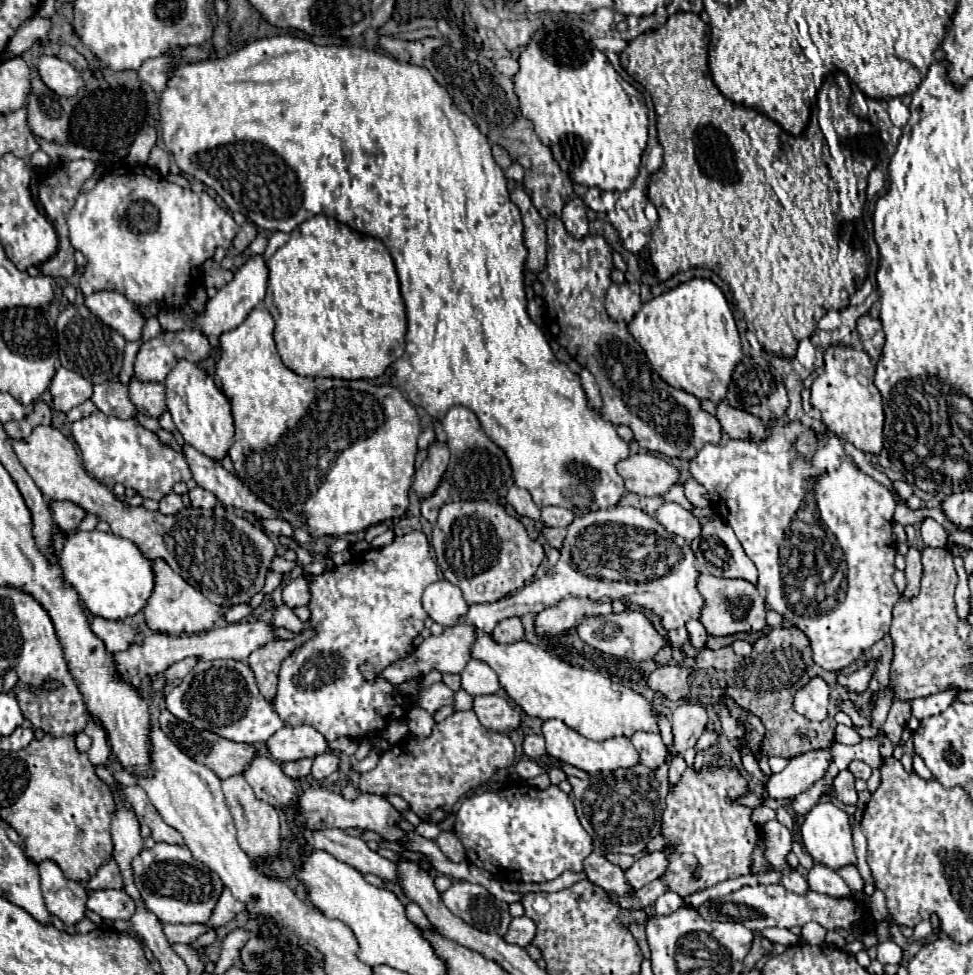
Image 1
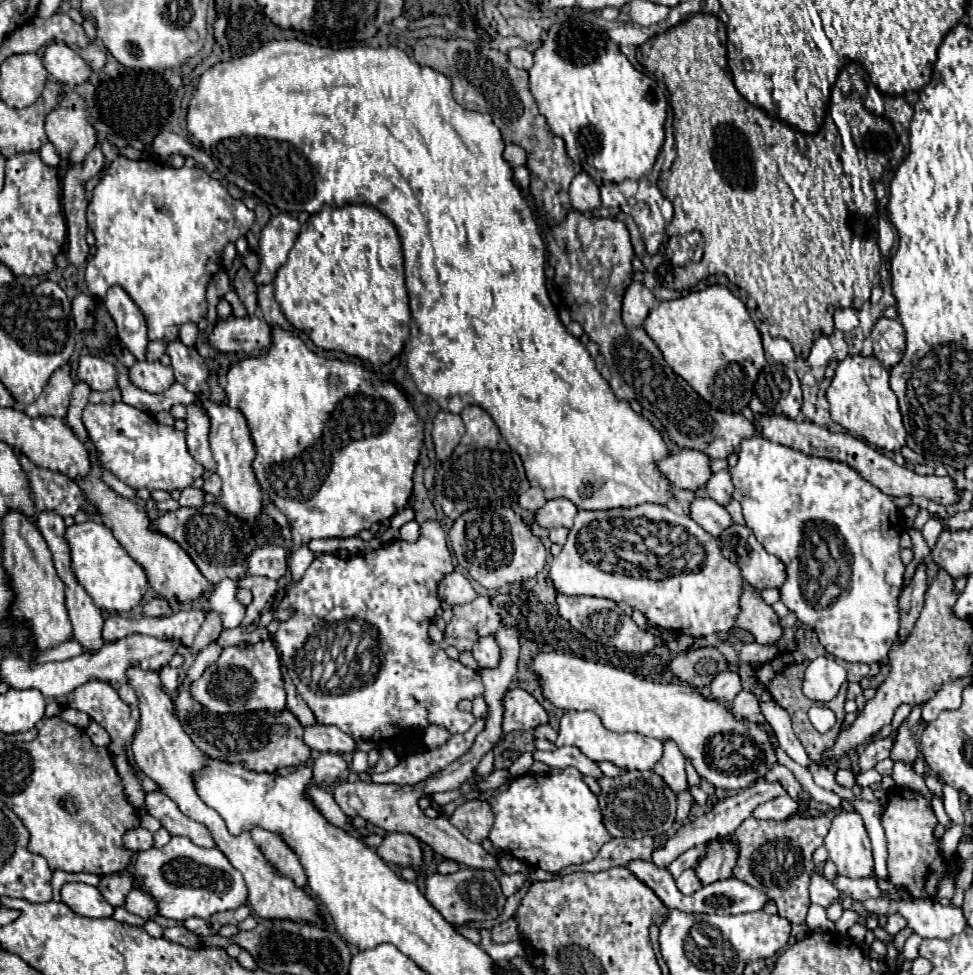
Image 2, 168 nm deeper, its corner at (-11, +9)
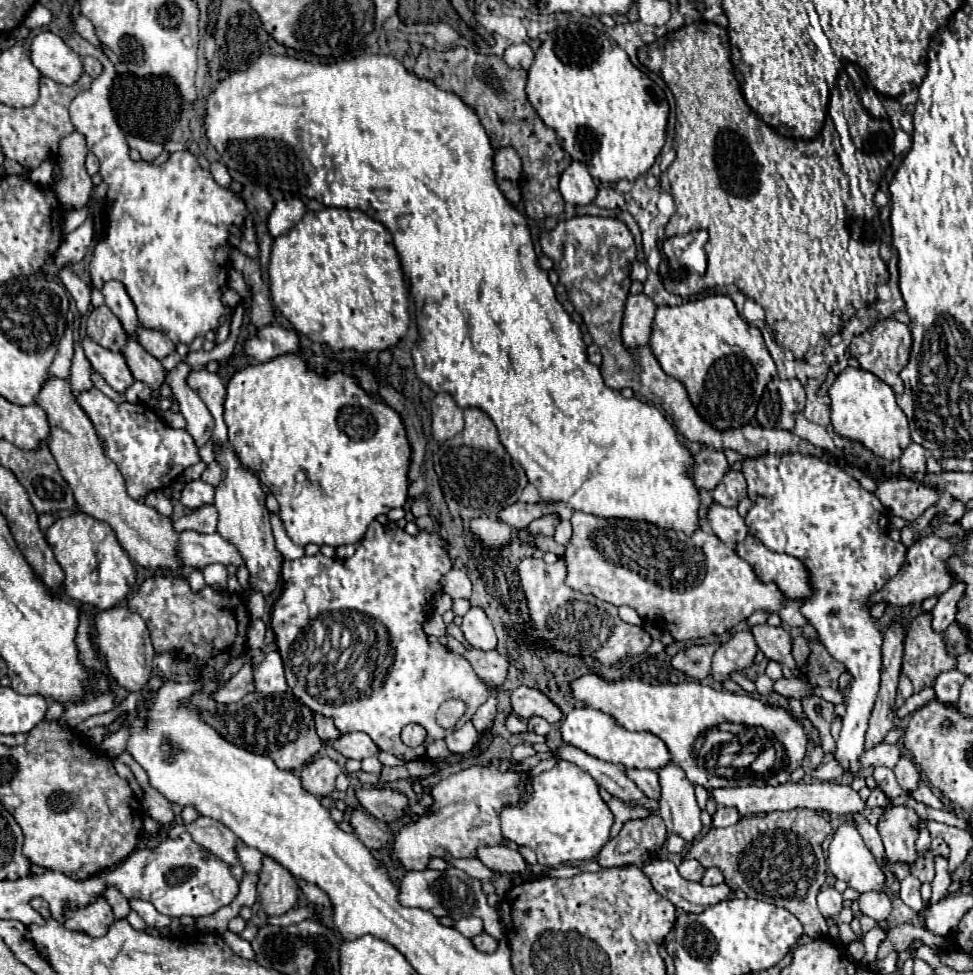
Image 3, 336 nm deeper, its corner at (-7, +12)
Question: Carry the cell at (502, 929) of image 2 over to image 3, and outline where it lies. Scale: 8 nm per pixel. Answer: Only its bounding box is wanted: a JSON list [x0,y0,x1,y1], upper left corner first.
[472,932,498,952]

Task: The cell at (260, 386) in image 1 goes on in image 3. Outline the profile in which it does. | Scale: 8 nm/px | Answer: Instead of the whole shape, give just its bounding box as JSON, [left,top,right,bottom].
[224,354,410,548]

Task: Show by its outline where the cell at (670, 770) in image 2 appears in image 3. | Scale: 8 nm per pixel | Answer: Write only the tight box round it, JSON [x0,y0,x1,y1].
[660,764,700,842]

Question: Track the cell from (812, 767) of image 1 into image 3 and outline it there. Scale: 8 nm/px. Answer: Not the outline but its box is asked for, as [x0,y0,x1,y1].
[902,612,956,692]

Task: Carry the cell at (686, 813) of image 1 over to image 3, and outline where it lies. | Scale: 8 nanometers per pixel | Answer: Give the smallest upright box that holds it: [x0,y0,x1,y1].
[702,868,724,886]

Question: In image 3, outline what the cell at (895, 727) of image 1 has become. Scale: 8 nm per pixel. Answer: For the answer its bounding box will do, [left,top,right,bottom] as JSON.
[894,758,920,792]

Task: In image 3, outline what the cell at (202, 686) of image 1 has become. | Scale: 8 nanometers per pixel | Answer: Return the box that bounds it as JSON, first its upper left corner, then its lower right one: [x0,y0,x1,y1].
[254,650,286,694]

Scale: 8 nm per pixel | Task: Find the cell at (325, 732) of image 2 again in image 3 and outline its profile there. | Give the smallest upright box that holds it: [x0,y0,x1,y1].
[328,732,380,760]

